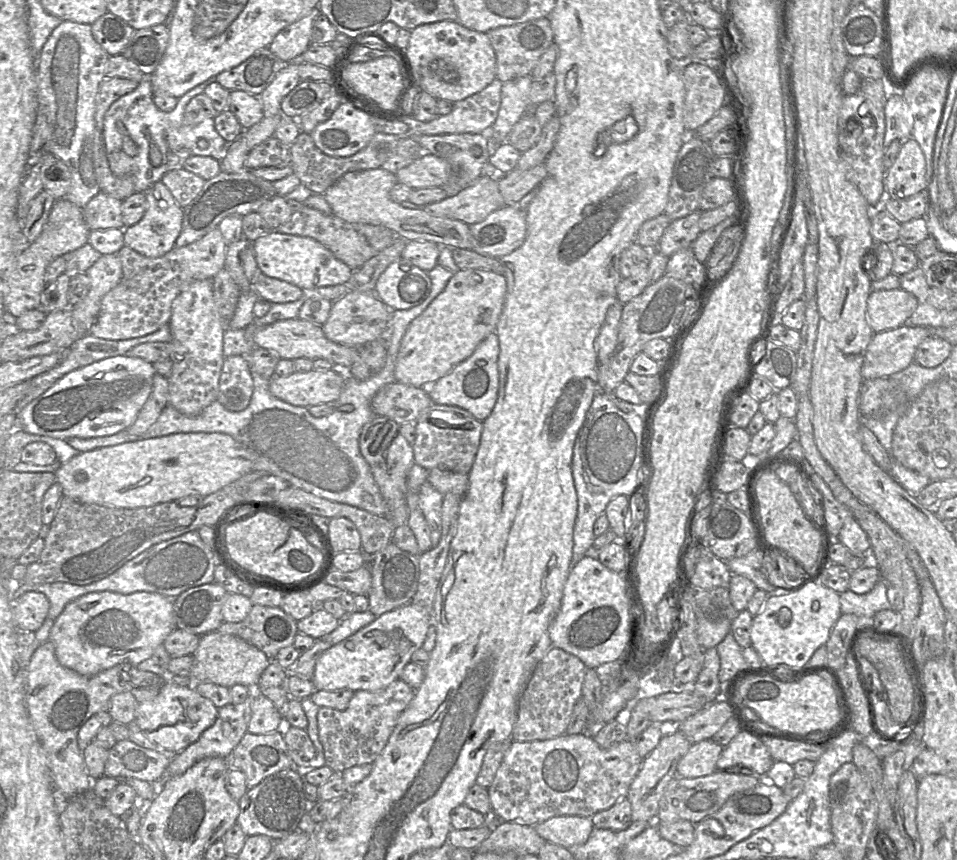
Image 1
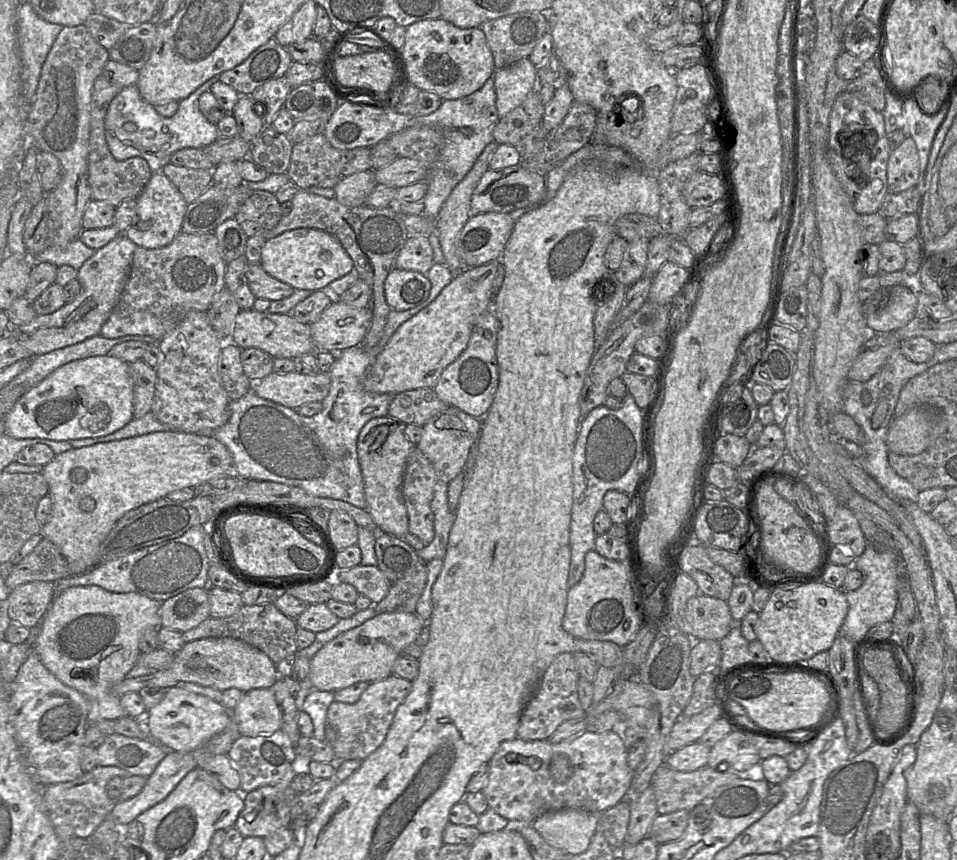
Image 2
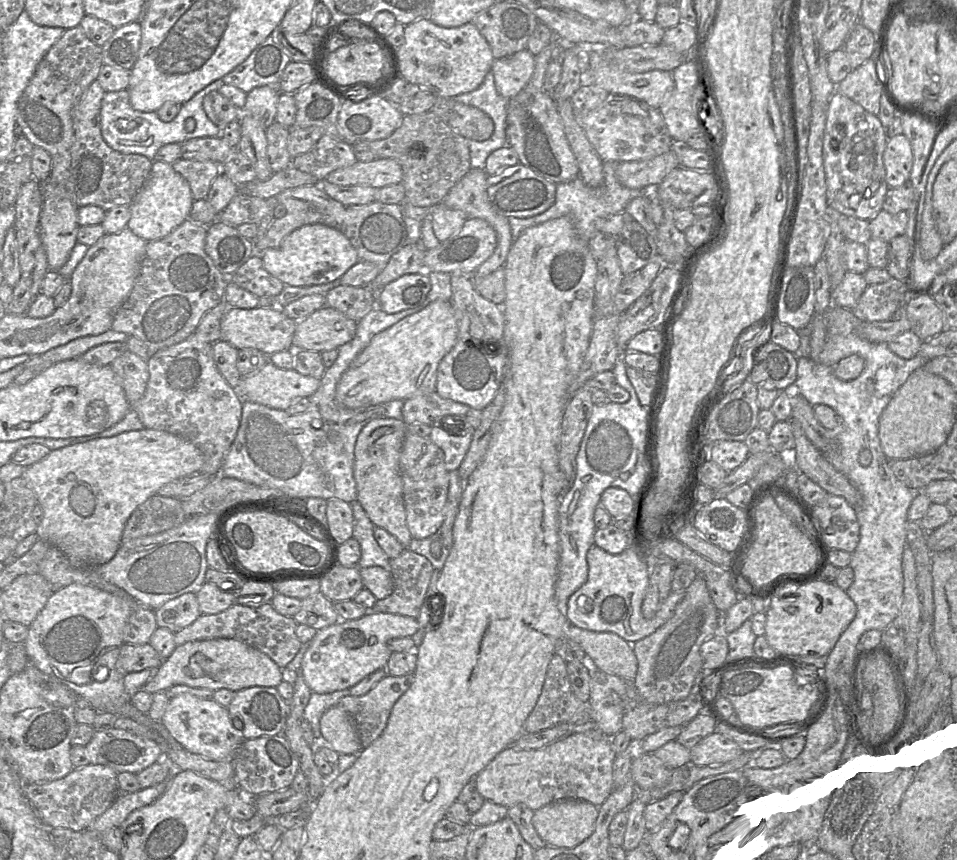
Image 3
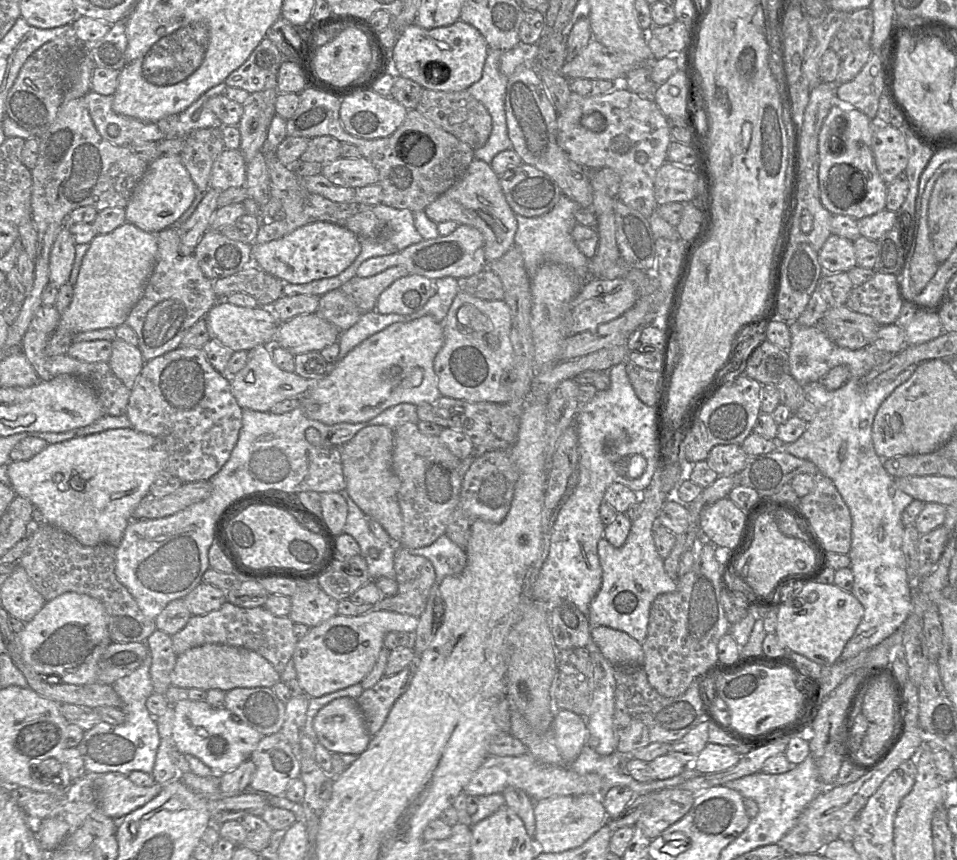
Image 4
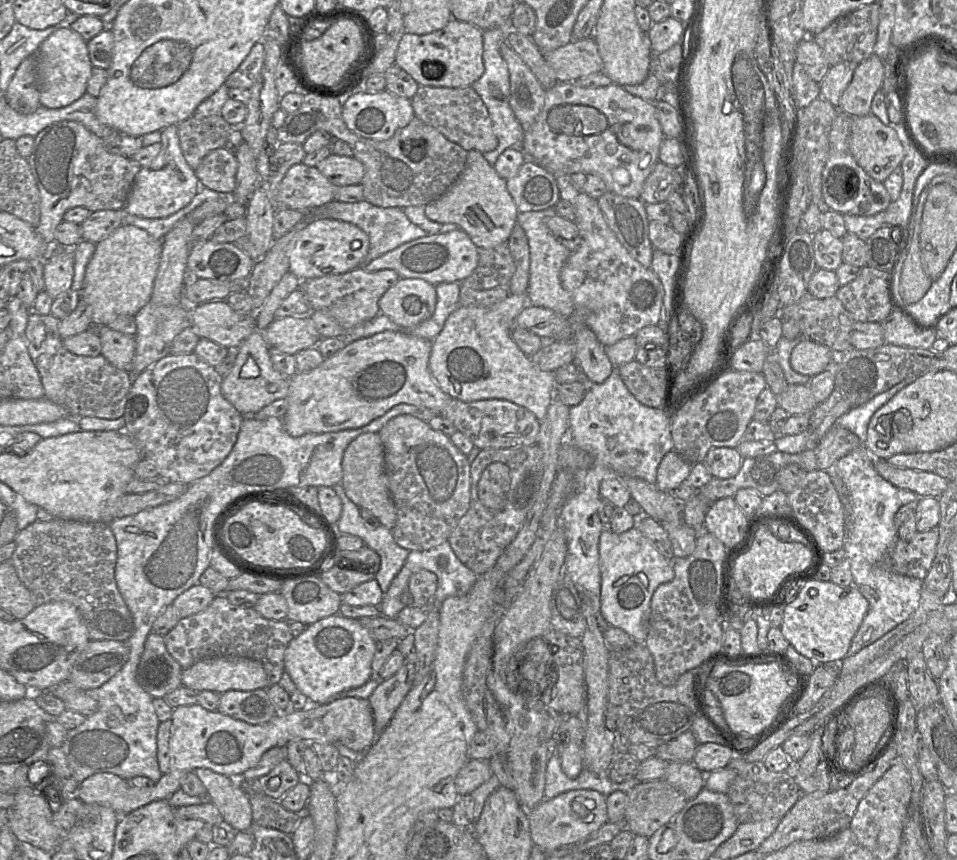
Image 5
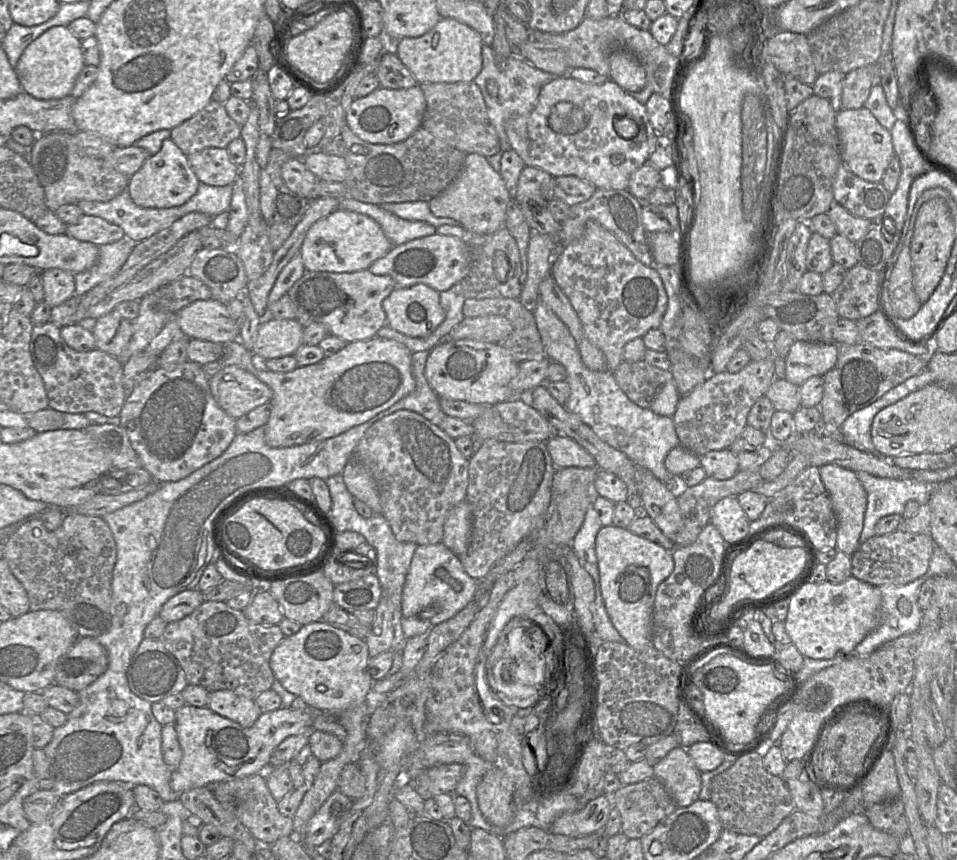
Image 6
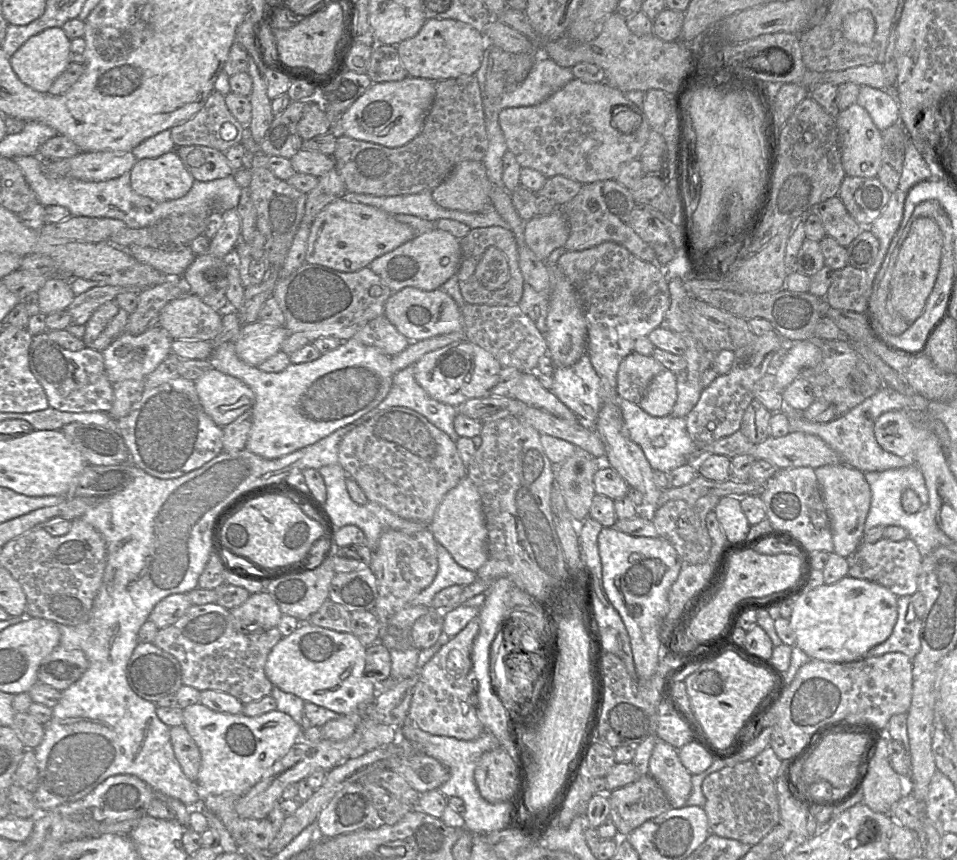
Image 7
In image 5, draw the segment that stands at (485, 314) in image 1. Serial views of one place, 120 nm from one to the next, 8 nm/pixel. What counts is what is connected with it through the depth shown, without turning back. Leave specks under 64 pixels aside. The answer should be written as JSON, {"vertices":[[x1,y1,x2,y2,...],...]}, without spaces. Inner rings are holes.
{"vertices":[[476,150,467,153,466,165,457,180,439,198,425,205,425,215,440,224,451,223,463,230,478,249,487,249,508,241,517,223,519,210,504,180],[388,330,346,344,309,372,297,372,289,378,289,389,285,398,288,402,283,416,286,432,292,437,300,437,309,433,357,429,402,403,426,407,437,414,452,397,442,391,429,370,431,347,432,341,428,339]]}

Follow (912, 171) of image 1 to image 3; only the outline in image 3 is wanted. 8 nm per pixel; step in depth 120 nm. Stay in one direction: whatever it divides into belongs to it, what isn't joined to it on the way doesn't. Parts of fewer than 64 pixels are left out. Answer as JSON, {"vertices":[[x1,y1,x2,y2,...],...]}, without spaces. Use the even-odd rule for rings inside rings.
{"vertices":[[904,134,888,138,883,162,889,188,899,187,910,179,913,161,912,147]]}

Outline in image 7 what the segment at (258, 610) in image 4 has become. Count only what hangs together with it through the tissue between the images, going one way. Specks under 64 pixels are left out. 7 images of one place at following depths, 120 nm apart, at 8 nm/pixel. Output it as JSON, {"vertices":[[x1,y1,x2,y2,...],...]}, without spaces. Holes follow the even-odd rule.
{"vertices":[[207,603,192,604,174,624,159,629,153,643,178,660,183,685,192,686,199,691,208,689,222,691,245,705,271,694,273,683,265,674,265,663,268,654,282,637,277,627,249,633,241,632,234,627,230,610,218,603]]}

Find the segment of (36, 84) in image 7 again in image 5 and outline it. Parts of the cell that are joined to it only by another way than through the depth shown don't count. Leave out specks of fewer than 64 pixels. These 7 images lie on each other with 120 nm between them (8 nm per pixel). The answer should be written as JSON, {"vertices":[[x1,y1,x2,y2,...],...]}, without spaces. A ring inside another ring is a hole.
{"vertices":[[61,28,46,38,36,52,41,106,55,109,66,107,86,93,93,65,87,41,69,28]]}

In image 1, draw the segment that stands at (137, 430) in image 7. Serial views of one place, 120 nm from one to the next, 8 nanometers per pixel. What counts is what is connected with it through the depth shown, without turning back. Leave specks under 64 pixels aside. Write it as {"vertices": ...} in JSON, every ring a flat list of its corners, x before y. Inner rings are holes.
{"vertices":[[212,279,196,280,172,302,169,320,172,335,172,372,168,379,168,405,187,416,200,414,216,401,224,363,223,335,226,329,213,295]]}

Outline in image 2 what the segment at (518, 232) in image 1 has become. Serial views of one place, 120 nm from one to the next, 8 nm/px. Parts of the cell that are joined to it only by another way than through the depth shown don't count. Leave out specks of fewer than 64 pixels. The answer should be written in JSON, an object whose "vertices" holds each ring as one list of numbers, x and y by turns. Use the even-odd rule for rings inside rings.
{"vertices":[[509,213,471,215,456,238,456,254,467,268,500,261,515,222]]}

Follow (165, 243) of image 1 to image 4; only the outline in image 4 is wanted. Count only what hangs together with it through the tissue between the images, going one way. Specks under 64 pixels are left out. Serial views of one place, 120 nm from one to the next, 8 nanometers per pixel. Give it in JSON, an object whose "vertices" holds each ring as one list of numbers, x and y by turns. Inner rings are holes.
{"vertices":[[180,154,157,158,150,162,125,207,126,221,146,232,158,233,179,219,191,206,196,194,196,186]]}

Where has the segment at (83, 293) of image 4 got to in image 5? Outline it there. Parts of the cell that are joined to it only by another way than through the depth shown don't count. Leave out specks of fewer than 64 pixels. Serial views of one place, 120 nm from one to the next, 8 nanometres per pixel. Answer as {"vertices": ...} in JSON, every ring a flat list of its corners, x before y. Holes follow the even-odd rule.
{"vertices":[[127,224,119,226,111,235,95,244,95,252,93,253,92,258,87,264,83,286,80,291,80,296,84,297,87,300,87,304,91,307,91,319,93,326,105,326,115,320,120,315,135,316,135,314,150,301,152,290,154,288,154,282,158,272,158,267,160,265,161,254,162,239,155,239,147,231,139,227]]}

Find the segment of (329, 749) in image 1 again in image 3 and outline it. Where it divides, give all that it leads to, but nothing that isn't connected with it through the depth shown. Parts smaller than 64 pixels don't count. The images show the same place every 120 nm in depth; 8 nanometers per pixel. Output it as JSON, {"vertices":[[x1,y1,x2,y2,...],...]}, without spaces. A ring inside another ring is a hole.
{"vertices":[[414,673,384,676,369,692,343,697,337,705,352,717,362,748,375,741,385,729,392,708,414,681]]}

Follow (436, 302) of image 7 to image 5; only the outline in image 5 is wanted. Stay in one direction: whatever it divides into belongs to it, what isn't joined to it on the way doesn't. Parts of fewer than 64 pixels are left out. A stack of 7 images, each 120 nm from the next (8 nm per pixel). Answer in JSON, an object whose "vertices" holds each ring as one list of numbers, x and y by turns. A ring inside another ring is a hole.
{"vertices":[[399,278,380,298,380,313,405,328,430,318,435,311,435,285,419,278]]}

